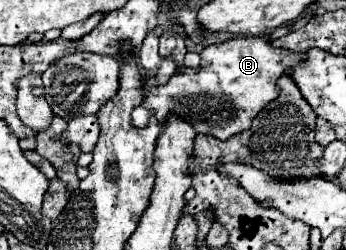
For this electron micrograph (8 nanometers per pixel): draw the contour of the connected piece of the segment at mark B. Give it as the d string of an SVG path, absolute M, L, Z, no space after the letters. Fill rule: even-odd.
M262 36L232 38L222 44L212 44L206 46L200 56L202 64L196 70L180 66L166 84L158 84L154 78L144 82L144 100L132 112L132 124L136 128L144 128L148 124L150 112L154 112L162 126L166 124L168 116L176 114L192 124L198 134L226 140L250 128L254 116L258 116L266 104L278 98L280 88L276 82L284 70L306 60L306 54L274 48Z

